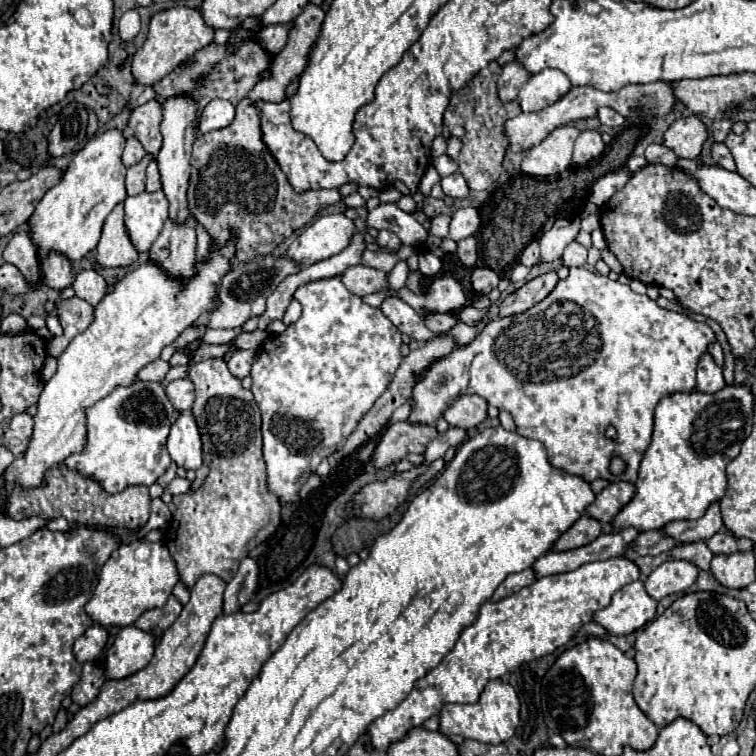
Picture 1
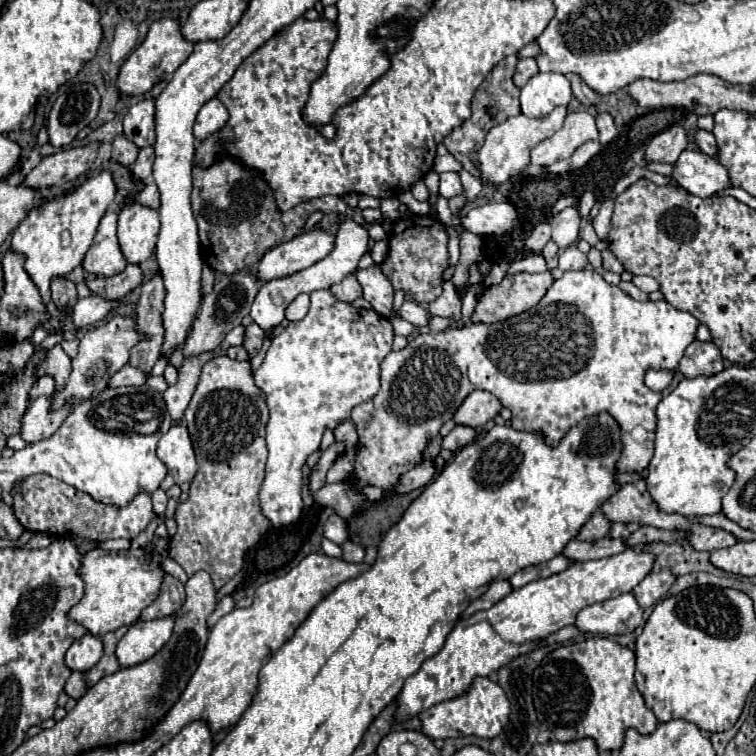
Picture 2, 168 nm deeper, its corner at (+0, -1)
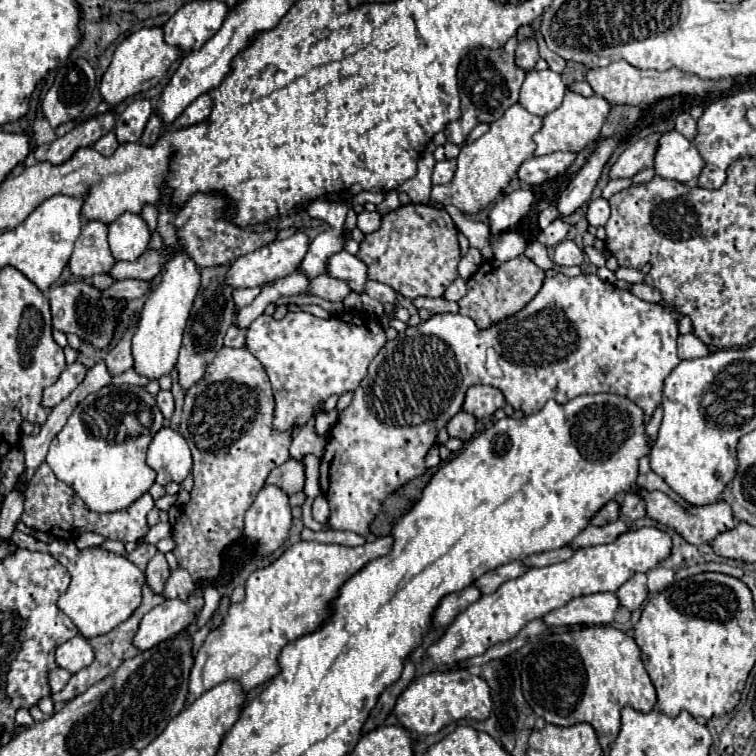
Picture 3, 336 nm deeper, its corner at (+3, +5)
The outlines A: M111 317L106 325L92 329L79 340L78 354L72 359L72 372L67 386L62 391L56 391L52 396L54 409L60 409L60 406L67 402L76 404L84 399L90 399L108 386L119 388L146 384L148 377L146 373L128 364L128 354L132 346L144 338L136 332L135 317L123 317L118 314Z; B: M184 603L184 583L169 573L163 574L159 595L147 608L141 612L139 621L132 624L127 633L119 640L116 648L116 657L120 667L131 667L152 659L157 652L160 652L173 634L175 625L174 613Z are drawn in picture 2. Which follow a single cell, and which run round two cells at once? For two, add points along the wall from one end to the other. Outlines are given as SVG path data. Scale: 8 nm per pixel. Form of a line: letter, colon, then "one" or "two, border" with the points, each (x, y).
A: two, border (127, 364), (123, 364), (109, 377), (108, 385)
B: two, border (173, 616), (167, 615), (139, 620)

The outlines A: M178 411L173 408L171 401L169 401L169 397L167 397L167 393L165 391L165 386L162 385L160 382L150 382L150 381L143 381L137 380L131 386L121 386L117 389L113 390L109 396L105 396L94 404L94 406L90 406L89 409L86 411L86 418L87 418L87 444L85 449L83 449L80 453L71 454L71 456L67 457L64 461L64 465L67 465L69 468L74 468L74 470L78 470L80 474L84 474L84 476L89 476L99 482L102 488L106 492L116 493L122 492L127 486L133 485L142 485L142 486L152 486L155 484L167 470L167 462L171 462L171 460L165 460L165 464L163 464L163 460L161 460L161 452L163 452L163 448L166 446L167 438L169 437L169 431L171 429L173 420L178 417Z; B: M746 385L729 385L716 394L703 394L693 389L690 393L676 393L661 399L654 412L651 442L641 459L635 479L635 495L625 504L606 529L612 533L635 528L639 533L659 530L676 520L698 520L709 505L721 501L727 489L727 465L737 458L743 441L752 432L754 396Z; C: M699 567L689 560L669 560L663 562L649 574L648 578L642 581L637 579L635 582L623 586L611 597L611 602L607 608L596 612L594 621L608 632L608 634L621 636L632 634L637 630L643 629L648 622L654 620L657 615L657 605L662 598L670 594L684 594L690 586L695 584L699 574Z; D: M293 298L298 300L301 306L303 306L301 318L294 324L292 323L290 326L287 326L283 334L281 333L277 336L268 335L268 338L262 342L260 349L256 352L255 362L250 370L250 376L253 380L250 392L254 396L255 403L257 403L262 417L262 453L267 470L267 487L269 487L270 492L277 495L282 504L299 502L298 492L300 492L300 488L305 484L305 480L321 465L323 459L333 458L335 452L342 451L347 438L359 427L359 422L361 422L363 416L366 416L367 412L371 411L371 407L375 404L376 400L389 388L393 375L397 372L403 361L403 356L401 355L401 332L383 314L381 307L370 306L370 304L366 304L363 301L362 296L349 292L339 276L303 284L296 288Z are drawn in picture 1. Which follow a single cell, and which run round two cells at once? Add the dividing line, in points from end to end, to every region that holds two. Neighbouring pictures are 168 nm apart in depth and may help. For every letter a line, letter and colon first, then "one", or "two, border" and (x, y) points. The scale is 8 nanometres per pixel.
A: one
B: one
C: two, border (644, 581), (644, 589), (658, 601)
D: one

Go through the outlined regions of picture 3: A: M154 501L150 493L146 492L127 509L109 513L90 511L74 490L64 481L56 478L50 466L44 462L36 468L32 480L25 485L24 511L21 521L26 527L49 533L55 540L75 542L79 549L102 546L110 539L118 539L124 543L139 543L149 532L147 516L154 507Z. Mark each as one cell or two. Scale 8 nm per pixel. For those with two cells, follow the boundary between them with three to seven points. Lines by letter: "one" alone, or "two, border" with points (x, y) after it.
A: two, border (107, 539), (98, 532), (88, 531), (80, 534), (75, 539), (75, 542)

